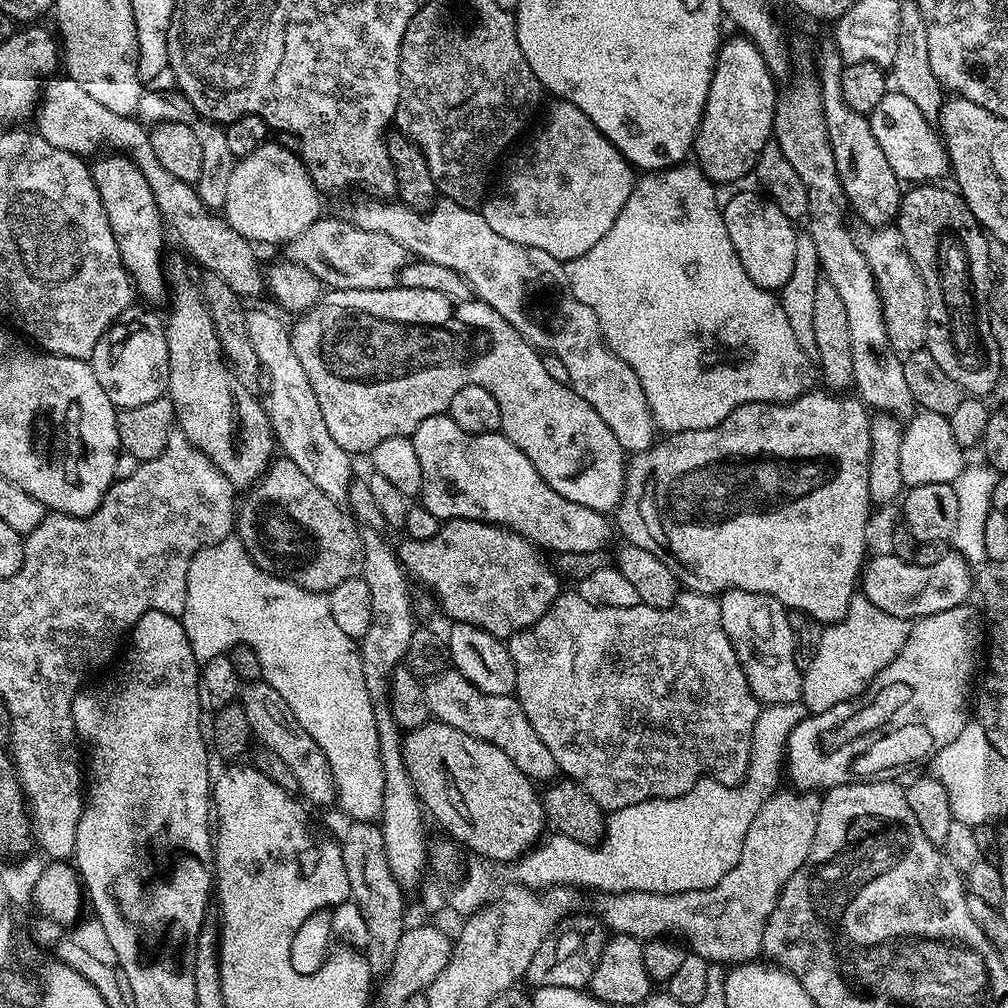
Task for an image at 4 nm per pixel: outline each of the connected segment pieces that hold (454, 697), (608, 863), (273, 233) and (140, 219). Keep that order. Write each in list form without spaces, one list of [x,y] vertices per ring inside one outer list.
[[[451,666],[431,677],[424,684],[424,693],[432,716],[439,723],[454,726],[474,738],[498,746],[498,750],[502,750],[502,754],[506,754],[506,758],[510,758],[510,762],[514,762],[514,766],[518,766],[518,770],[522,770],[522,774],[526,774],[529,780],[548,782],[557,775],[554,754],[550,754],[542,738],[534,734],[534,726],[530,726],[530,718],[526,718],[515,695],[486,694],[478,686],[462,678],[462,674]]]
[[[856,594],[849,602],[849,608],[845,612],[844,619],[837,622],[837,624],[829,624],[821,631],[820,641],[818,642],[818,650],[814,654],[814,662],[809,668],[803,669],[804,673],[804,694],[802,703],[795,704],[770,704],[760,709],[760,717],[758,722],[754,724],[754,734],[752,735],[752,763],[748,770],[748,775],[745,776],[741,784],[729,786],[726,784],[719,784],[717,780],[705,778],[698,781],[694,787],[681,796],[675,796],[673,800],[647,800],[646,802],[638,802],[634,806],[622,806],[622,810],[611,813],[607,817],[604,835],[599,841],[598,846],[591,844],[583,844],[574,838],[566,838],[559,834],[552,834],[547,837],[543,842],[536,845],[527,854],[520,857],[515,861],[514,868],[516,868],[516,876],[521,885],[527,886],[532,890],[545,890],[544,888],[552,888],[555,884],[573,884],[574,887],[580,888],[593,888],[596,894],[611,894],[614,892],[657,892],[658,894],[678,894],[679,892],[693,892],[694,890],[706,890],[713,888],[718,882],[722,882],[722,878],[727,872],[733,868],[738,862],[738,858],[742,854],[742,842],[746,842],[746,830],[750,830],[750,822],[754,822],[754,814],[758,814],[758,810],[762,810],[762,806],[767,802],[769,795],[781,787],[780,776],[782,780],[782,773],[786,768],[786,749],[788,746],[788,739],[794,730],[794,726],[798,722],[802,722],[806,715],[806,709],[803,704],[808,707],[809,713],[815,714],[818,712],[825,712],[830,710],[830,706],[838,706],[838,702],[846,702],[847,700],[855,700],[861,692],[867,689],[868,683],[883,670],[883,668],[890,663],[894,657],[902,650],[902,646],[906,646],[906,638],[908,637],[908,629],[910,627],[909,621],[902,618],[894,618],[894,614],[886,614],[882,610],[878,610],[878,606],[870,603],[867,595]]]
[[[269,140],[262,146],[254,150],[234,163],[232,173],[227,185],[225,204],[222,215],[232,229],[237,230],[253,244],[287,244],[291,240],[296,240],[306,227],[312,225],[314,221],[320,219],[322,209],[322,194],[310,178],[309,170],[303,157],[289,148],[285,143]]]
[[[131,158],[112,159],[116,160],[97,159],[97,164],[93,163],[91,170],[102,198],[102,206],[106,210],[106,218],[110,222],[110,230],[114,234],[114,242],[118,246],[118,254],[132,279],[135,295],[139,299],[141,296],[144,299],[141,301],[149,305],[163,305],[170,292],[164,260],[164,218],[158,210],[158,202],[154,202],[154,190],[150,190],[150,182],[146,182],[136,163]]]

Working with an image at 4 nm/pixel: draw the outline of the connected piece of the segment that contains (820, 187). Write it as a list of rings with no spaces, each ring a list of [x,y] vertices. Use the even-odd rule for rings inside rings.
[[[804,76],[797,84],[792,84],[785,92],[783,89],[779,93],[772,134],[774,143],[780,147],[782,154],[786,154],[786,159],[790,166],[794,166],[798,178],[802,178],[802,186],[806,186],[806,231],[810,238],[814,238],[814,250],[818,250],[823,279],[838,289],[838,295],[846,306],[855,395],[877,413],[891,414],[897,418],[907,417],[913,411],[914,401],[910,386],[906,386],[904,362],[888,341],[874,274],[866,262],[857,237],[848,233],[850,205],[844,197],[842,182],[838,178],[838,166],[834,166],[834,150],[830,146],[824,121],[822,94],[819,83],[813,77],[811,80]]]

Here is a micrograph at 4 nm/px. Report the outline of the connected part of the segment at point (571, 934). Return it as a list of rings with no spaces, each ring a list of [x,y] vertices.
[[[591,915],[592,916],[572,916],[568,921],[565,919],[563,923],[559,925],[558,931],[546,937],[542,942],[542,946],[538,946],[534,958],[530,958],[530,966],[528,967],[528,975],[526,977],[527,983],[532,983],[531,987],[533,989],[545,988],[546,986],[562,986],[563,988],[578,988],[584,990],[591,985],[592,975],[598,966],[598,962],[602,958],[606,943],[604,921],[600,919],[599,915]]]

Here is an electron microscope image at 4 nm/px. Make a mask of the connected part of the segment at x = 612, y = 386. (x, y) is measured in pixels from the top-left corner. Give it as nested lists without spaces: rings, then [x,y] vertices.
[[[388,198],[368,199],[372,200],[360,200],[353,206],[350,213],[353,224],[362,230],[390,234],[390,238],[394,238],[410,254],[421,260],[438,262],[438,266],[450,266],[450,270],[458,270],[458,274],[462,274],[462,278],[466,278],[471,286],[475,299],[498,310],[498,314],[502,314],[502,318],[506,318],[506,322],[510,322],[510,326],[514,326],[514,330],[518,330],[518,334],[522,334],[522,338],[526,338],[526,342],[530,342],[533,348],[562,358],[562,363],[570,373],[568,383],[583,400],[594,406],[594,410],[598,410],[598,418],[602,418],[602,422],[610,426],[614,438],[618,438],[625,453],[645,452],[652,447],[657,439],[658,429],[646,402],[642,382],[638,382],[638,376],[634,374],[634,370],[630,370],[630,366],[626,366],[626,362],[622,362],[622,358],[609,350],[594,310],[590,310],[586,302],[578,302],[578,298],[574,298],[564,273],[565,265],[561,261],[545,252],[534,252],[521,244],[510,242],[510,238],[502,238],[502,234],[495,232],[490,227],[490,222],[486,222],[483,211],[467,208],[453,200],[440,198],[428,211],[415,212],[407,205]]]

